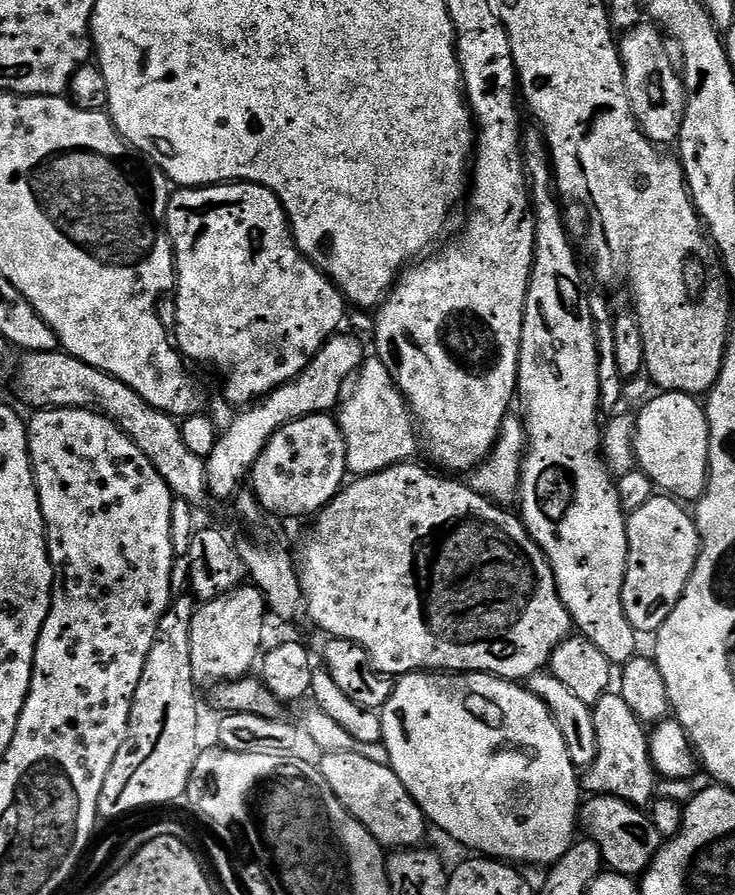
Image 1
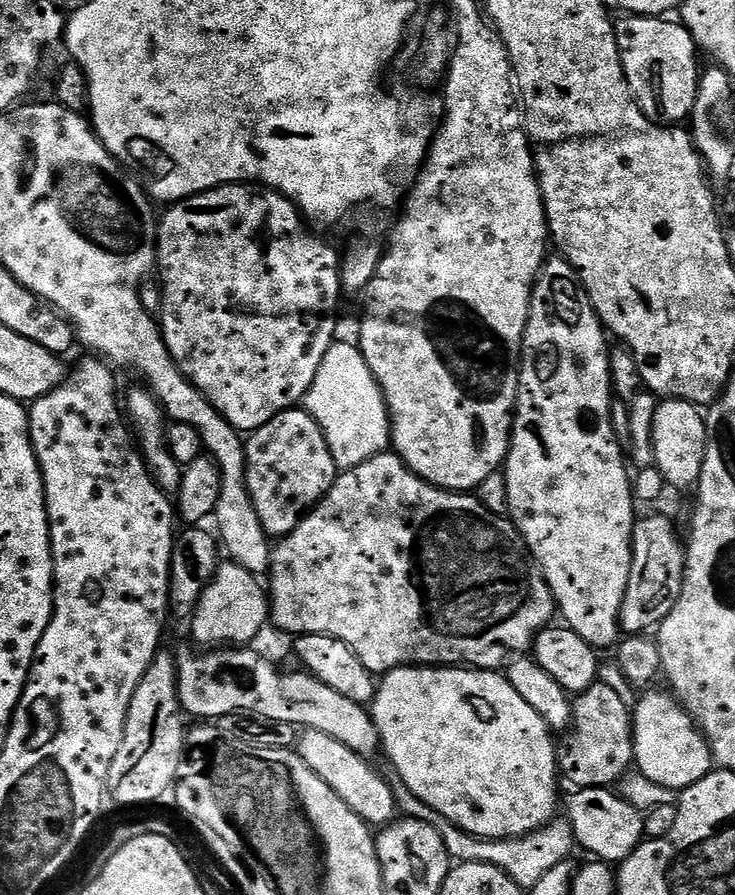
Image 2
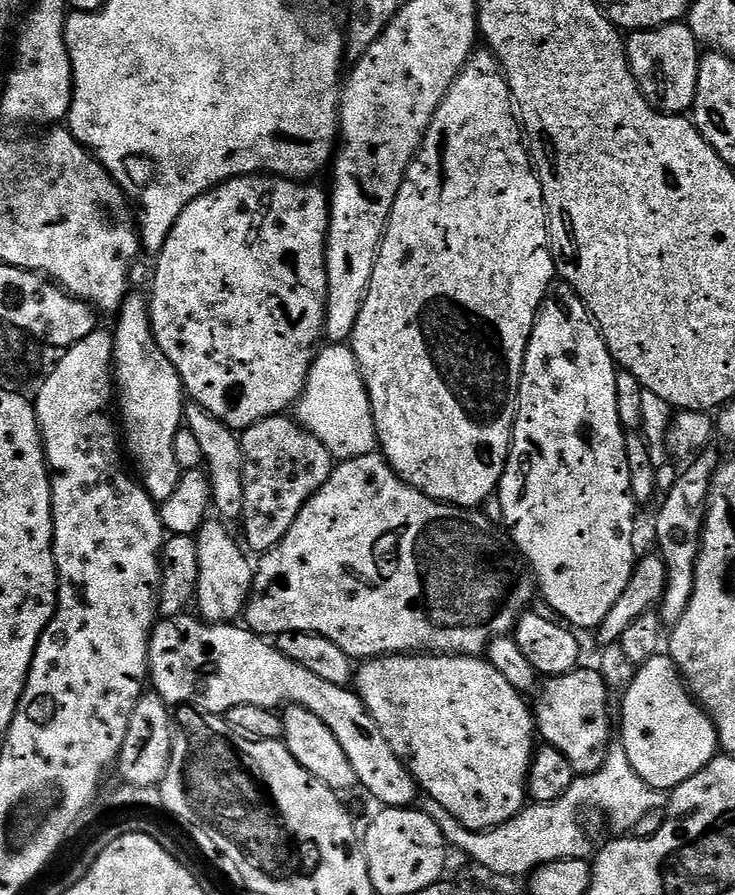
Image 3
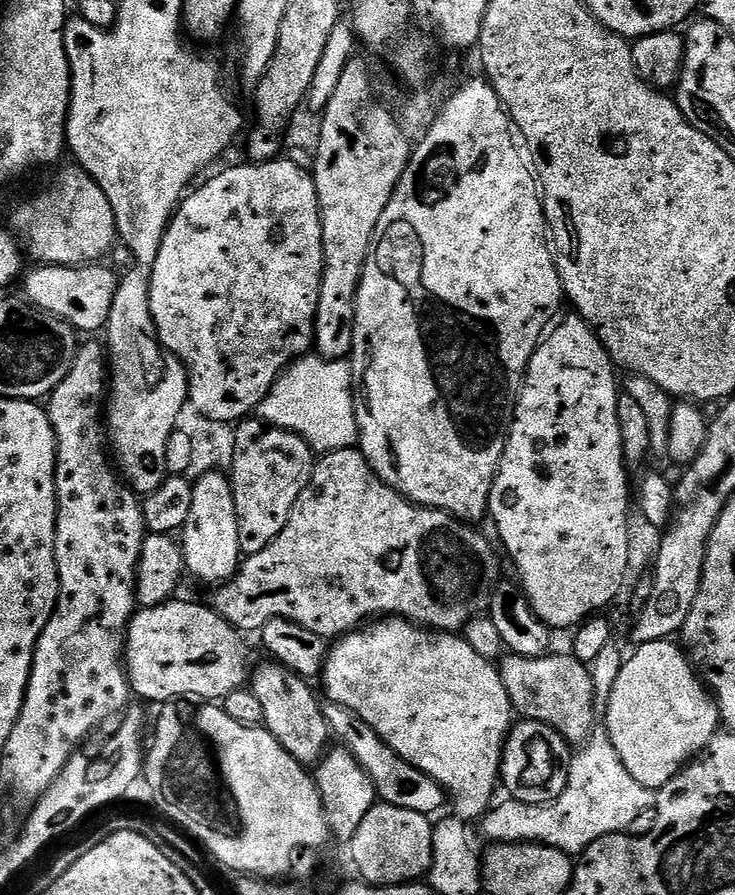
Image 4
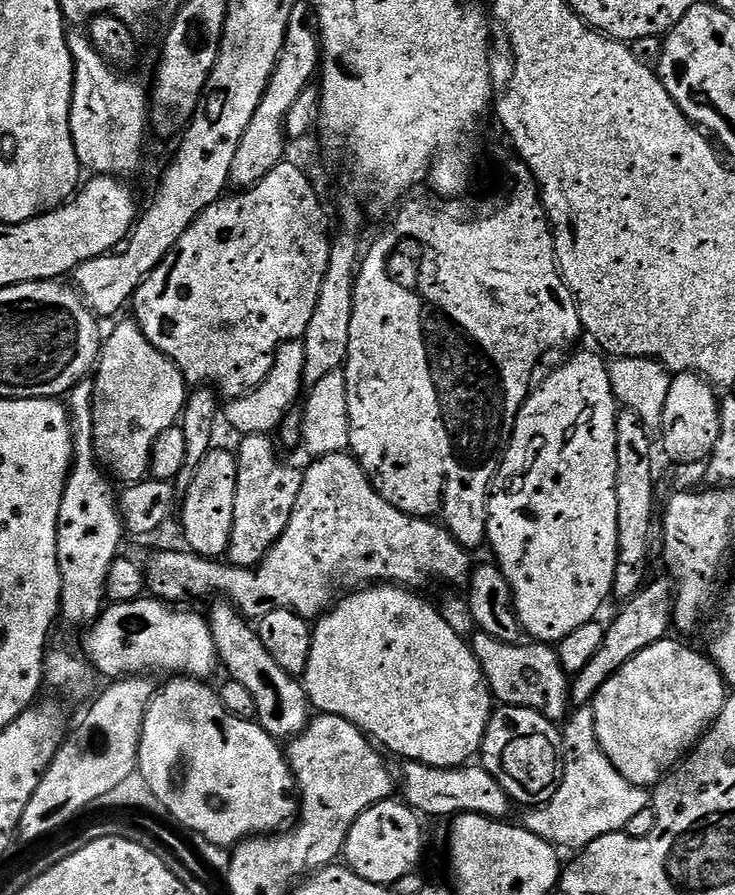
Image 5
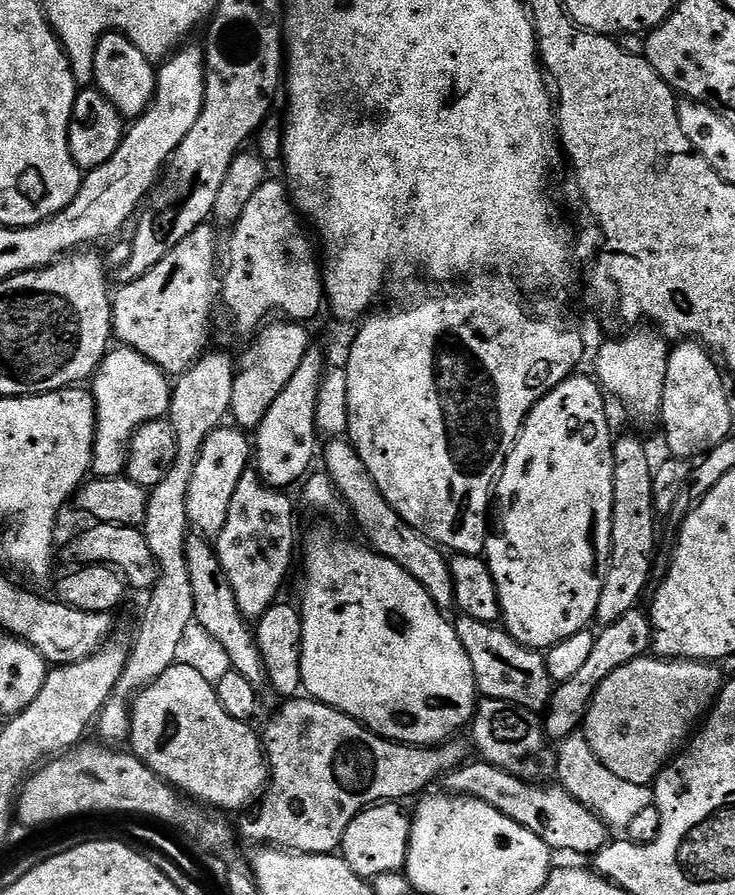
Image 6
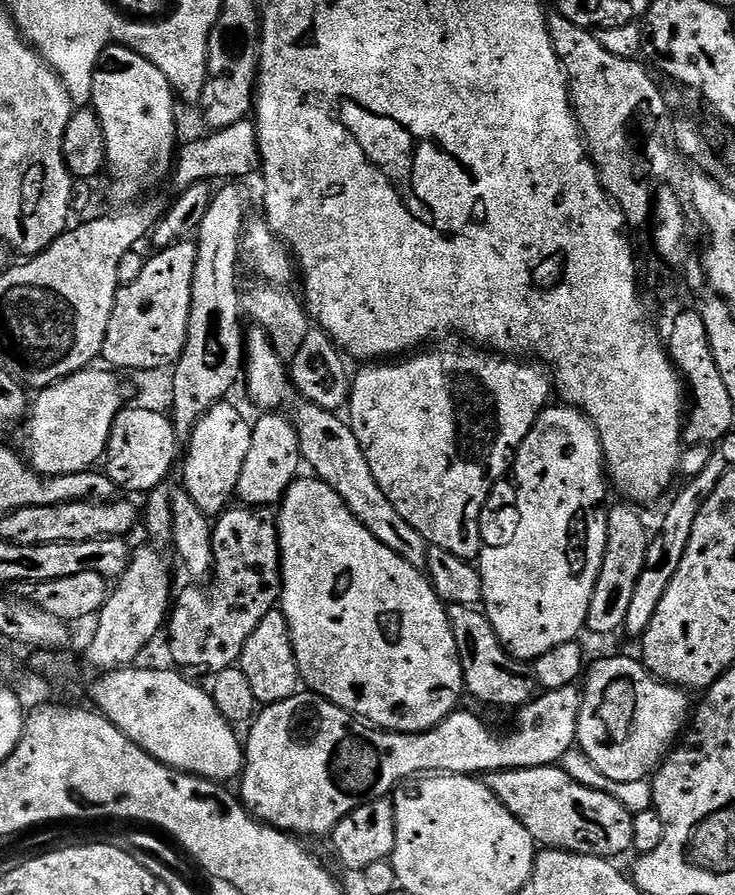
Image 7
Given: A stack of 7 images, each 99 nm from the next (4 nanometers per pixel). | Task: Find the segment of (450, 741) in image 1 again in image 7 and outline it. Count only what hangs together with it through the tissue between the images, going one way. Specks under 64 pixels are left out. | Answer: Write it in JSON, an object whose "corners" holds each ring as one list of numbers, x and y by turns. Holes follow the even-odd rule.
{"corners":[[297,478,288,488,288,493,278,505,278,519,276,525,280,531,280,602,279,607,284,613,286,622,290,626,294,654,298,662,301,681,317,696,338,705,342,710,360,717,361,720,385,732,425,732,438,722,442,722,451,712,461,707,460,699,465,699,464,675,460,665,460,655,456,652,456,643,452,627,448,621,448,609,440,595,432,589,432,582,421,569,410,566,406,558,402,558,390,546,382,546,370,530,342,502,328,483,319,478,304,480]]}

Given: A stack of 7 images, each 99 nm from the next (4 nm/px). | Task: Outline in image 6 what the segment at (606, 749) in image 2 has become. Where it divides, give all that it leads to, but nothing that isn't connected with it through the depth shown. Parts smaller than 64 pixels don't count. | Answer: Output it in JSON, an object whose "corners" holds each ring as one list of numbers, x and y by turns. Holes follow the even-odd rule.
{"corners":[[457,615,454,623,458,642,474,666,476,691,486,699,501,699,502,702,516,703,532,712,543,713,552,701,554,685,550,670,546,670,544,652,519,644,503,627,478,622,478,618]]}

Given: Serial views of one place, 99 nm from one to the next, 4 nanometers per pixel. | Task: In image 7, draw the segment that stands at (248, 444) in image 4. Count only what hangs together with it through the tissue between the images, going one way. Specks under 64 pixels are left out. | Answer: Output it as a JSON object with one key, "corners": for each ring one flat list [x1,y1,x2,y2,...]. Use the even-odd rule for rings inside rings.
{"corners":[[232,506,220,513,218,519,212,526,212,541,214,542,214,579,211,581,212,588,204,588,208,586,192,586,196,588,179,589,178,595,175,597,174,603,170,609,170,615,166,621,166,636,168,632,168,652,172,655,171,663,179,666,181,669,201,668,207,674,215,674,223,668,233,667,239,661,242,650,246,646,246,638,250,638,250,634,254,634,254,626,258,626,258,622,262,622,262,618,266,618,266,614,270,614,279,605,280,602,280,531,276,525,278,516,272,508,250,508,247,506]]}

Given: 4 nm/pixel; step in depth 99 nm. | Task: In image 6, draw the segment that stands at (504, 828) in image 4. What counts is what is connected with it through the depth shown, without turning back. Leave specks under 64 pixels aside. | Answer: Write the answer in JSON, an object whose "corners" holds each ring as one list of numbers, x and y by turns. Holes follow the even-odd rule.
{"corners":[[583,731,575,732,559,741,555,749,556,755,556,773,560,778,559,787,565,788,578,803,584,804,595,812,609,829,627,830,630,821,636,817,642,810,653,807,654,792,647,784,635,784,634,782,625,782,623,778,618,778,618,774,606,770,594,754,590,742,584,737]]}

